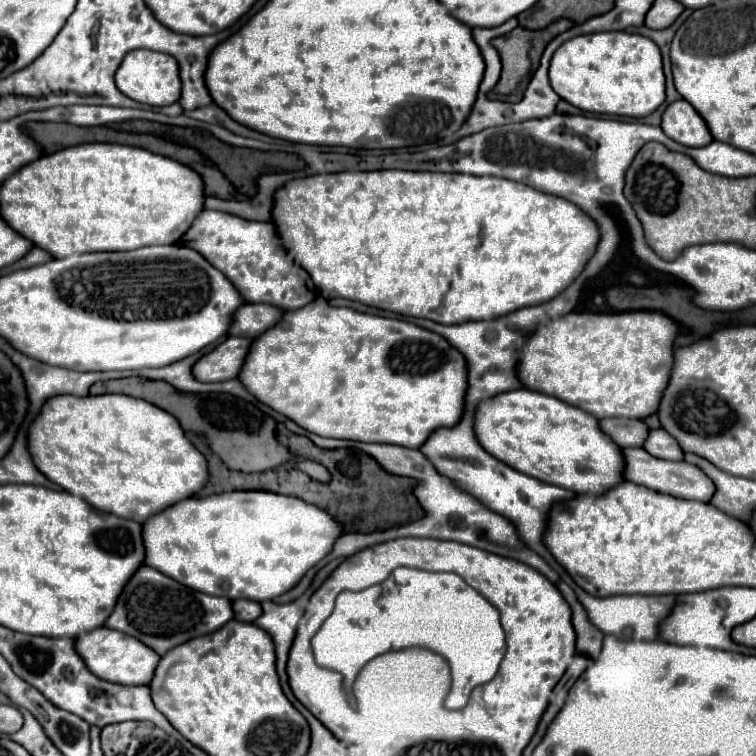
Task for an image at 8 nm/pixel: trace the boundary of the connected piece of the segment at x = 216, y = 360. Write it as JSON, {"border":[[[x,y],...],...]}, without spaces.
{"border":[[[228,337],[194,365],[194,375],[198,377],[198,381],[206,381],[206,383],[236,379],[242,371],[250,345],[252,339]]]}

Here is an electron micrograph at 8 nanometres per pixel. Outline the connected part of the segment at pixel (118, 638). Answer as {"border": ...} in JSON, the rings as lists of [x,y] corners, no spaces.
{"border":[[[108,627],[94,629],[78,641],[78,653],[82,653],[82,659],[86,661],[88,669],[96,675],[102,677],[104,681],[110,683],[120,683],[120,685],[150,685],[150,677],[154,677],[154,671],[158,667],[158,653],[154,649],[142,645],[142,641],[134,637],[126,637],[126,633],[118,633]]]}

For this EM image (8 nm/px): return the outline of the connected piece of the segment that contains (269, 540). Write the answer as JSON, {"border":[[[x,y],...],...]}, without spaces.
{"border":[[[230,491],[200,499],[192,497],[190,501],[172,505],[172,509],[166,509],[166,513],[158,513],[158,517],[150,517],[150,521],[144,525],[144,563],[202,593],[228,597],[230,601],[238,597],[270,601],[290,591],[312,565],[324,559],[340,535],[342,525],[330,513],[312,503],[304,503],[298,497],[286,497],[268,491]]]}

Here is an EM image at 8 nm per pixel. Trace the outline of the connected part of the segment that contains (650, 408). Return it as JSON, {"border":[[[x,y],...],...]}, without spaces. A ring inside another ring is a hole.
{"border":[[[626,311],[626,313],[570,313],[550,319],[538,327],[534,335],[524,339],[520,347],[520,379],[526,389],[558,397],[597,419],[626,417],[644,419],[658,411],[664,389],[670,381],[674,365],[678,325],[658,311]]]}

